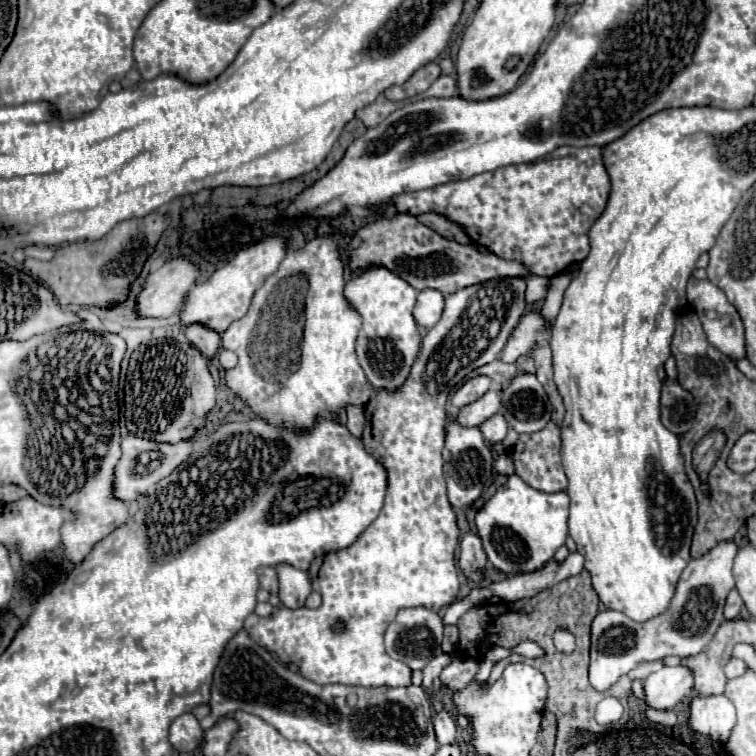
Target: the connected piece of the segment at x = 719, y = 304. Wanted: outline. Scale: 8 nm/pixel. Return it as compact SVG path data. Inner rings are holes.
M690 278L686 294L688 294L688 302L694 306L696 314L700 316L700 322L704 326L708 342L712 346L716 346L720 352L724 352L726 356L730 356L732 360L744 358L746 356L746 352L744 352L744 326L742 326L742 320L740 320L736 308L726 300L724 292L718 286L714 286L710 280Z

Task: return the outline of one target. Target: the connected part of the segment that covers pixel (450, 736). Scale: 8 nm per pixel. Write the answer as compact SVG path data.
M444 708L440 712L436 712L434 716L434 730L436 730L436 738L438 744L450 744L456 740L456 718Z

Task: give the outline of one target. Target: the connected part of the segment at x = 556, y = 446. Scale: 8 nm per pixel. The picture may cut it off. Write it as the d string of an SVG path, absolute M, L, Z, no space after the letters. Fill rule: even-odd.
M548 424L544 430L534 434L520 434L514 452L514 472L532 488L540 492L562 492L566 490L566 474L562 468L562 456L560 456L560 428L556 424Z

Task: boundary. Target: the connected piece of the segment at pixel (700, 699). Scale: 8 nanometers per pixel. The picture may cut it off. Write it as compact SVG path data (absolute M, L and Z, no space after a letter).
M722 694L696 696L690 702L690 726L698 734L726 742L736 726L736 708Z

